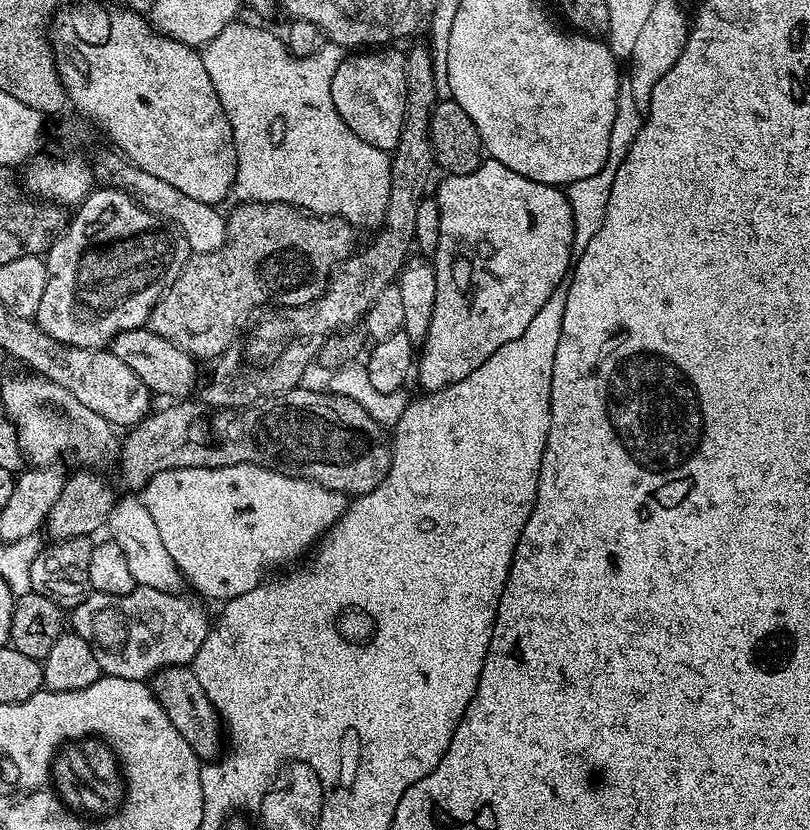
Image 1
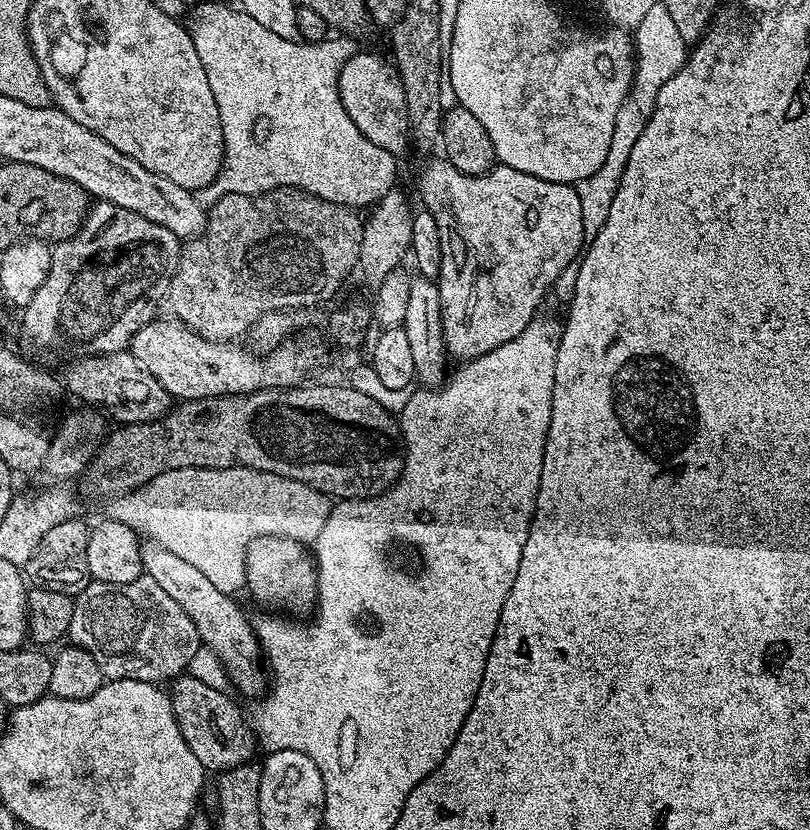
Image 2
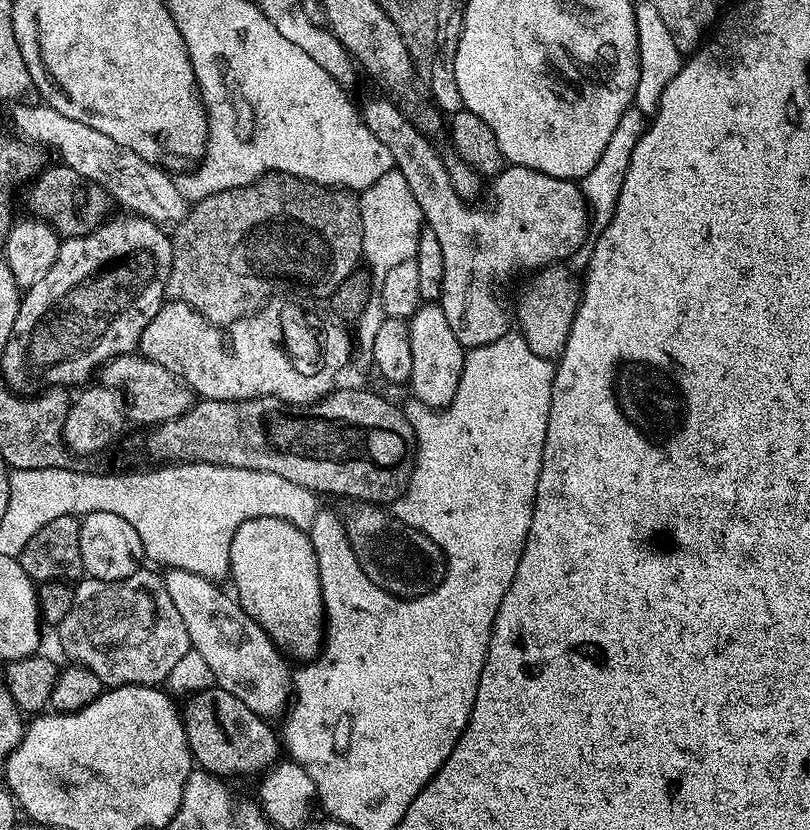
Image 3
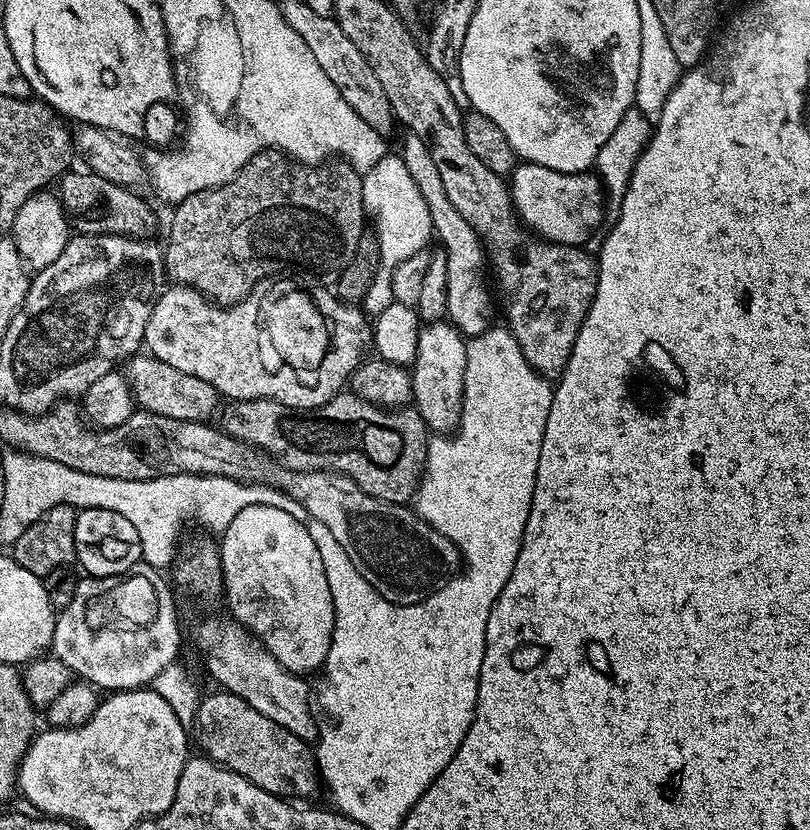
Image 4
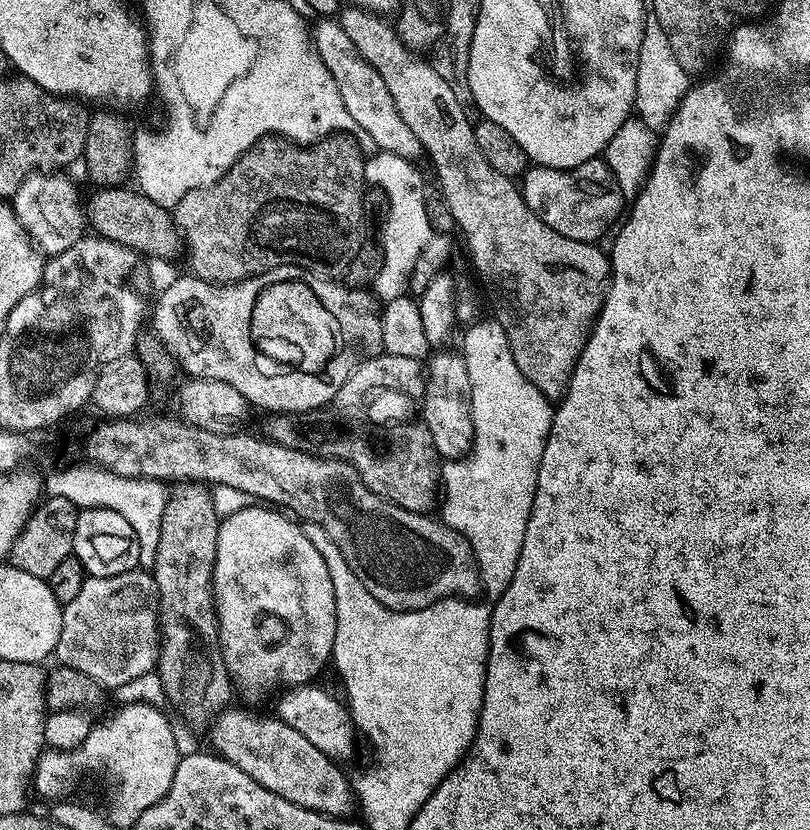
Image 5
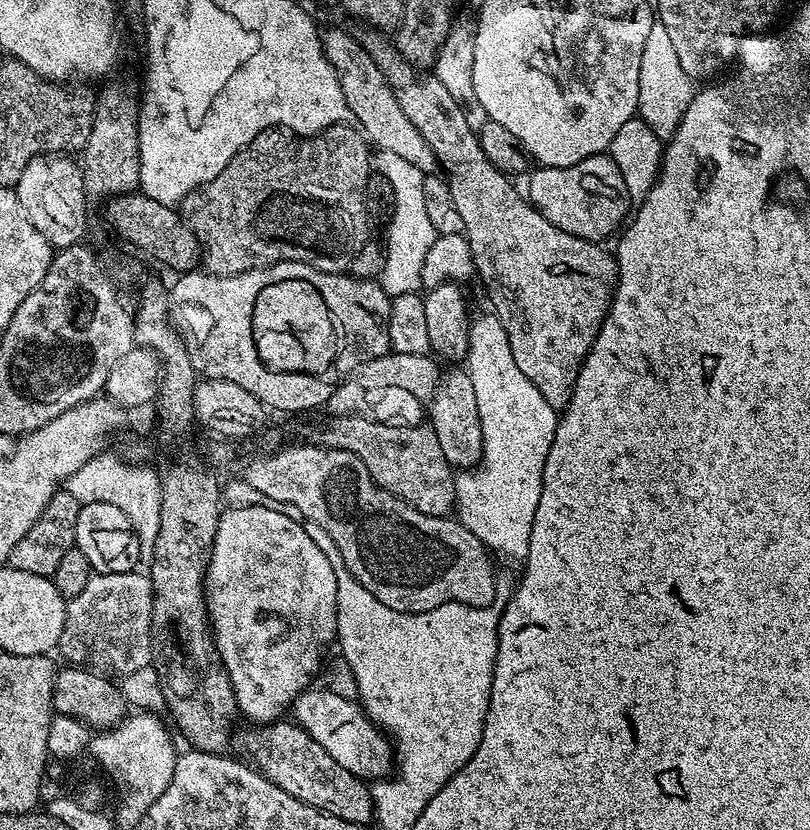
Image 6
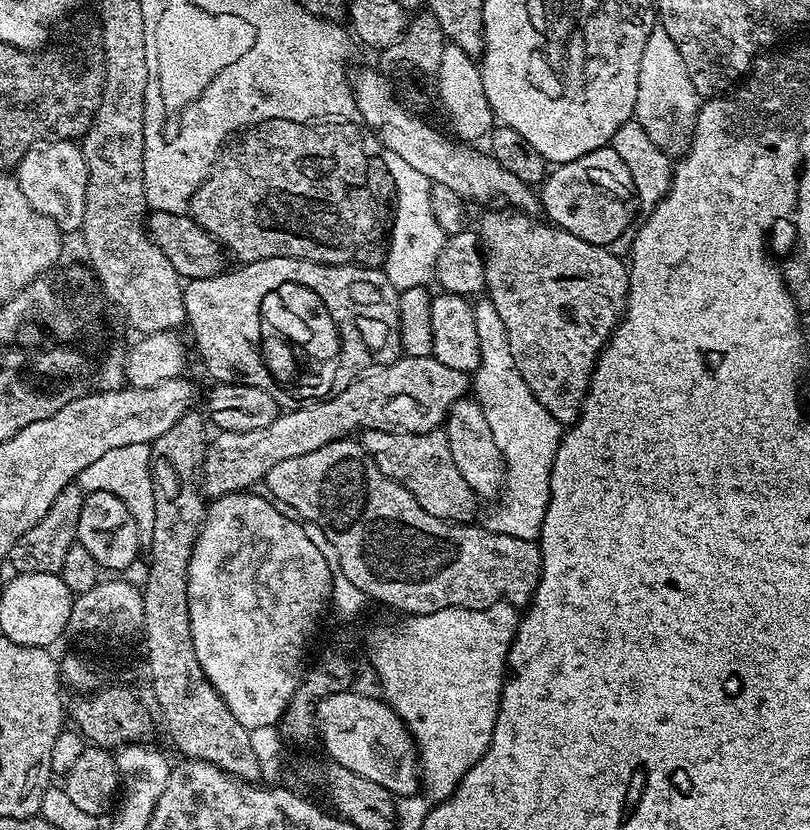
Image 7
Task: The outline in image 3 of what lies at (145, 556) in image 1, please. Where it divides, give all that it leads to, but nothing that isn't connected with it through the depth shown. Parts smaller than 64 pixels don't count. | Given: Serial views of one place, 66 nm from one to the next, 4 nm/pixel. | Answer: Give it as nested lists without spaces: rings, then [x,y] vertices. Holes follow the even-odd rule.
[[[168,568],[165,573],[162,579],[166,594],[170,594],[170,602],[174,602],[182,622],[186,622],[191,651],[202,661],[207,675],[216,679],[213,680],[215,687],[234,694],[238,702],[246,702],[254,714],[279,717],[290,704],[292,675],[290,668],[284,665],[285,657],[266,630],[242,610],[235,595],[228,593],[227,596],[219,583],[181,568]]]

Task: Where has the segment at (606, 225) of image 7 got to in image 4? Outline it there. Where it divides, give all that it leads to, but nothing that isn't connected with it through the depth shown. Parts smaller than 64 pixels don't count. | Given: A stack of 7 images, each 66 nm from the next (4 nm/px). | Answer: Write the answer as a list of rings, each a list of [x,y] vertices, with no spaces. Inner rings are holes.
[[[517,163],[510,174],[512,204],[529,232],[552,244],[587,245],[592,231],[604,220],[606,193],[600,177],[587,172],[559,172],[550,166]]]

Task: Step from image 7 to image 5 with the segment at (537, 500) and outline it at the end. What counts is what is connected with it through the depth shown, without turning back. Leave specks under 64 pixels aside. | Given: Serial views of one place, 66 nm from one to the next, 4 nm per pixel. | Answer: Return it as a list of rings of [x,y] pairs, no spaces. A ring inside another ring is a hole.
[[[492,318],[482,320],[467,325],[465,332],[468,333],[464,336],[464,348],[462,347],[466,370],[470,374],[470,406],[472,407],[473,426],[472,445],[470,451],[463,458],[445,459],[442,467],[439,469],[438,480],[442,485],[444,501],[440,504],[438,516],[446,526],[450,526],[454,531],[466,538],[466,542],[472,547],[472,552],[476,556],[476,566],[480,569],[483,591],[488,591],[490,594],[489,597],[495,598],[502,595],[510,582],[510,578],[514,578],[514,566],[518,566],[518,558],[522,554],[522,538],[526,538],[526,522],[530,522],[530,510],[534,506],[534,494],[538,486],[538,466],[542,462],[542,450],[546,450],[546,438],[550,434],[554,408],[548,397],[543,396],[538,390],[538,386],[534,386],[534,382],[530,382],[526,378],[526,374],[522,374],[522,370],[518,370],[518,362],[514,362],[514,354],[510,350],[510,342],[507,341],[506,332],[502,326]]]

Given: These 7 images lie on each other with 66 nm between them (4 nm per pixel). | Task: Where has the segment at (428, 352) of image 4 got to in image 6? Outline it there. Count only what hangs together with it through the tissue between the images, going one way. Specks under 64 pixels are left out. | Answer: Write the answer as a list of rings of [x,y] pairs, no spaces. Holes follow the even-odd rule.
[[[456,366],[453,372],[443,373],[440,386],[432,395],[431,405],[426,413],[434,434],[438,434],[438,442],[442,446],[442,454],[446,454],[448,463],[456,470],[471,470],[484,457],[484,443],[482,442],[482,422],[478,418],[478,398],[474,398],[474,382],[470,382],[467,371]]]

